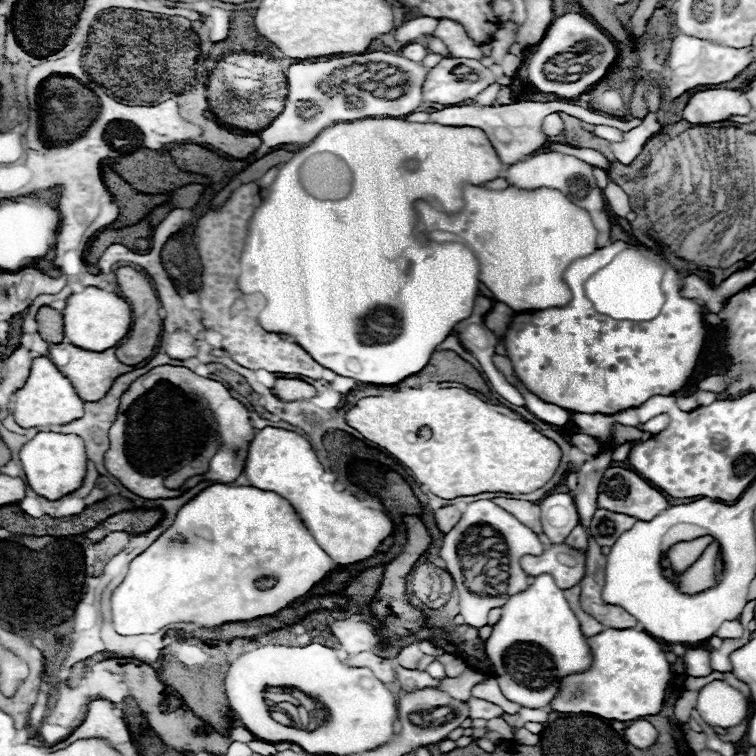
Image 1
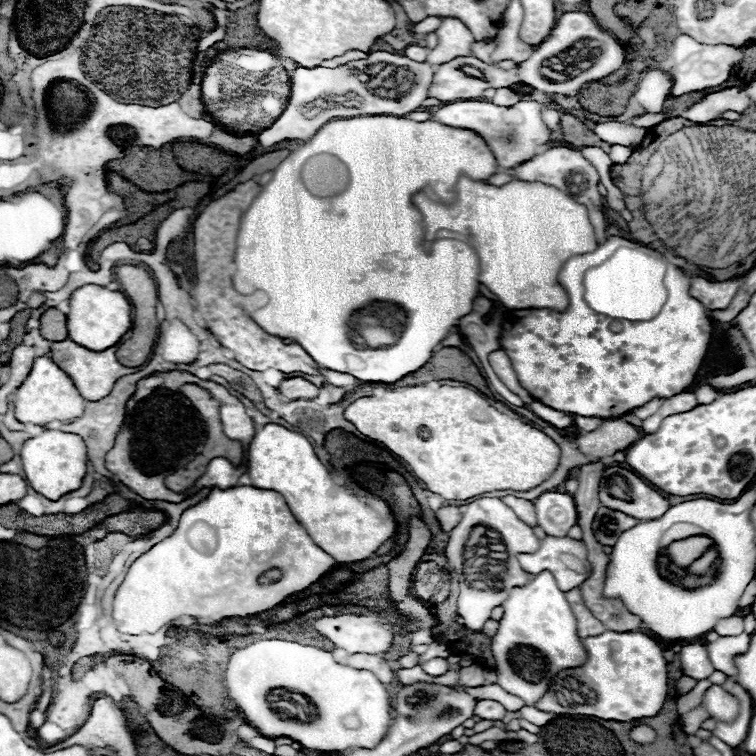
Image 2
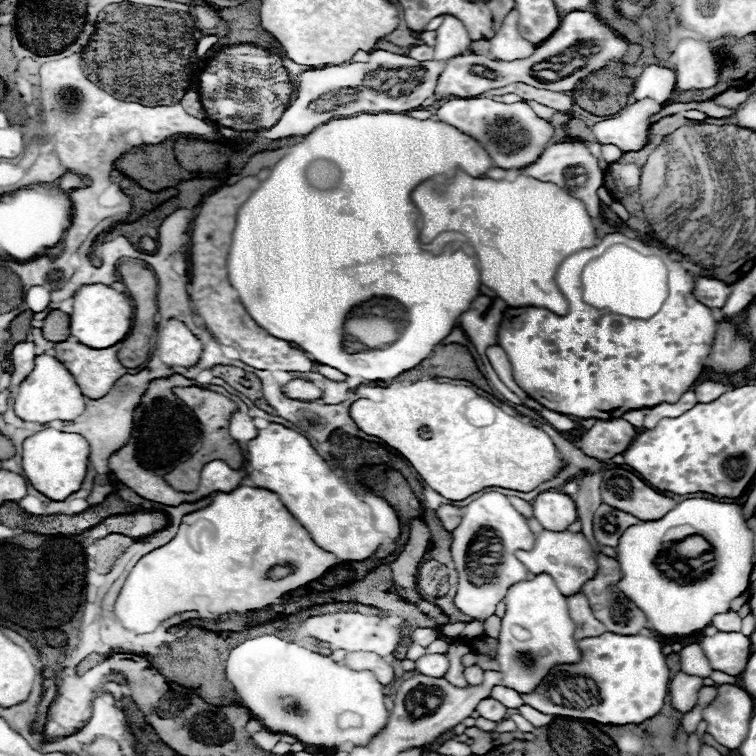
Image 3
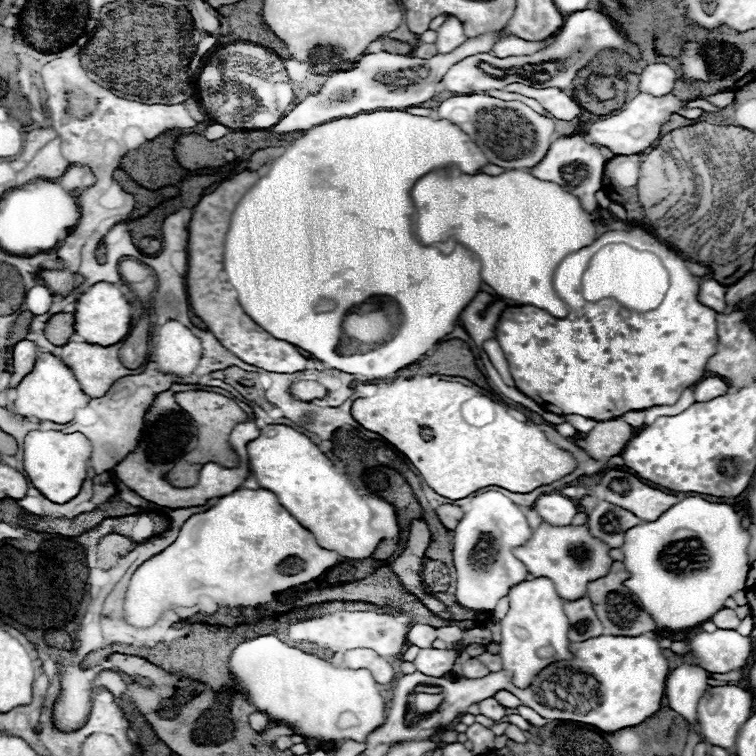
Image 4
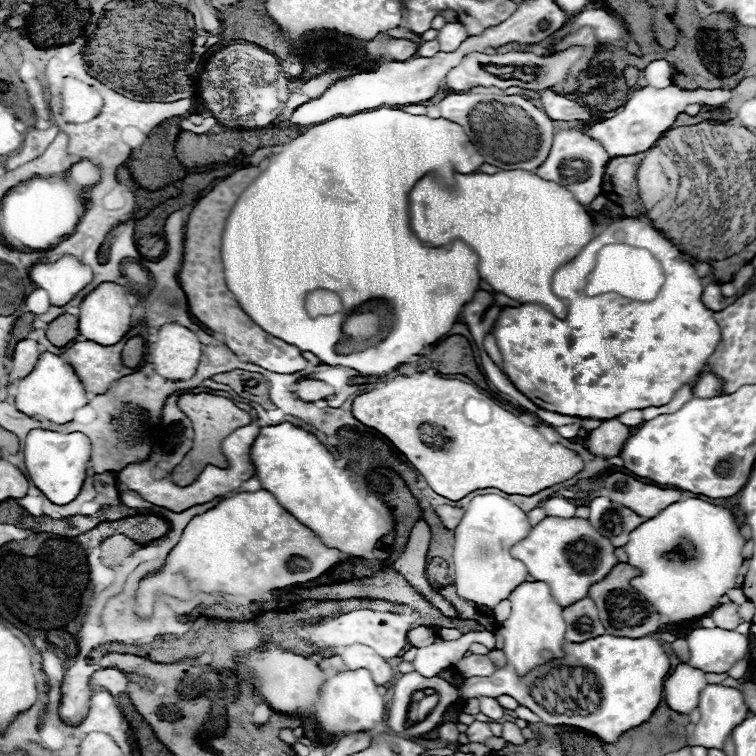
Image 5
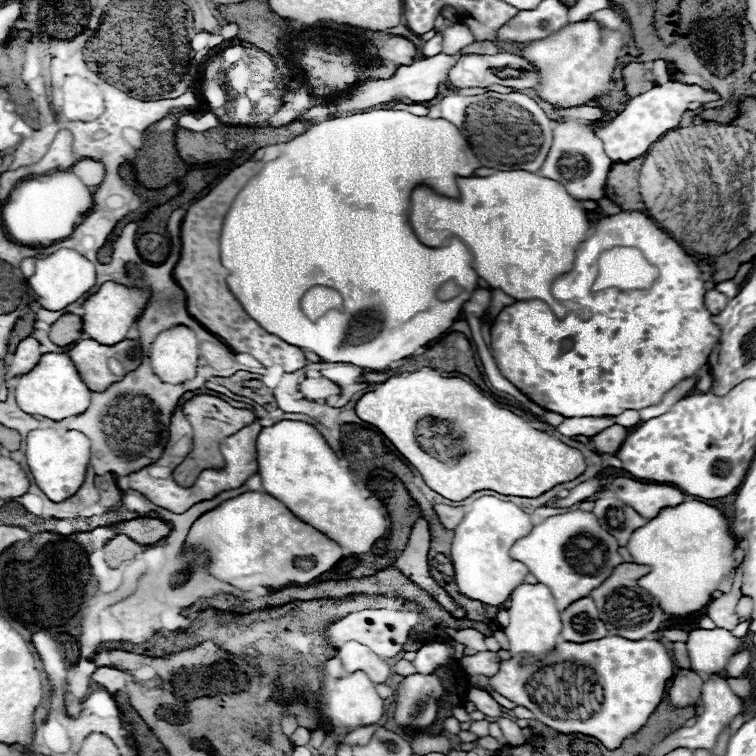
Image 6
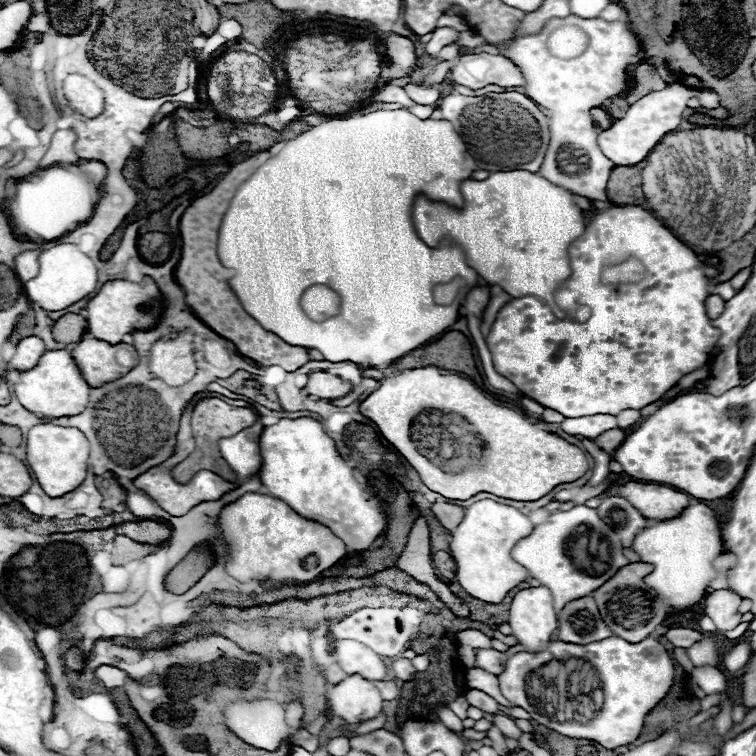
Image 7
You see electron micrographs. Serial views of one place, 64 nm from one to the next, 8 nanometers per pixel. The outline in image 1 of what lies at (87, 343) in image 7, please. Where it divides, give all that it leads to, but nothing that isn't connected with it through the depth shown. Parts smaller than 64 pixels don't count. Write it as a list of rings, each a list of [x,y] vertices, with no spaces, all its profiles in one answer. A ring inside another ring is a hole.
[[[50,344],[48,348],[48,358],[54,362],[54,366],[74,384],[74,390],[78,392],[78,396],[82,396],[84,402],[90,400],[100,400],[102,396],[106,396],[106,392],[110,390],[110,384],[122,374],[122,372],[130,372],[134,368],[122,364],[116,358],[116,346],[104,350],[104,352],[88,352],[82,348],[76,348],[72,344]]]

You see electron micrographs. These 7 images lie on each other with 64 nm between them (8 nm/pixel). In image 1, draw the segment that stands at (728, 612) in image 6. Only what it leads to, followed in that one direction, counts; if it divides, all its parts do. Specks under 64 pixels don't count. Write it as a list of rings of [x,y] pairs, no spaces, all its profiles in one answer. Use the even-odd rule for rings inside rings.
[[[726,620],[726,624],[722,624],[722,628],[718,628],[716,636],[718,638],[730,638],[730,640],[738,640],[744,634],[744,626],[740,620]]]

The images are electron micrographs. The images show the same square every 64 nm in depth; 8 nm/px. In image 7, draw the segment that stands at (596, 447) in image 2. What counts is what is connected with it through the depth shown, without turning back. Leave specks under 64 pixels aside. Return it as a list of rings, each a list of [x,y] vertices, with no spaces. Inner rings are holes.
[[[610,428],[610,430],[602,432],[600,436],[596,436],[594,438],[594,444],[600,446],[604,452],[610,452],[612,454],[622,444],[624,438],[626,438],[626,432],[622,428]]]

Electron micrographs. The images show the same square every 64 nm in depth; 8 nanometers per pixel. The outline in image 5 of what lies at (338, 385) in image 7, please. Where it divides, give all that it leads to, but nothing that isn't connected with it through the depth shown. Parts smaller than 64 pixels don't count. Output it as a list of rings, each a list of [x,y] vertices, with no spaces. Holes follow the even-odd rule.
[[[303,379],[296,383],[294,386],[294,392],[298,394],[300,400],[304,402],[316,402],[316,400],[322,400],[322,398],[328,398],[332,394],[330,386],[324,384],[324,382],[318,382],[314,379]]]

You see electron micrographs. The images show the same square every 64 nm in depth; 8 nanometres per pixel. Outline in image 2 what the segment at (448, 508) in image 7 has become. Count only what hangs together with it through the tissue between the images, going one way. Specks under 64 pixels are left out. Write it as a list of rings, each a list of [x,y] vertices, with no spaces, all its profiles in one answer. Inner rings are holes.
[[[444,506],[444,508],[436,510],[434,514],[436,514],[436,520],[444,532],[450,532],[462,518],[462,512],[458,506]]]

